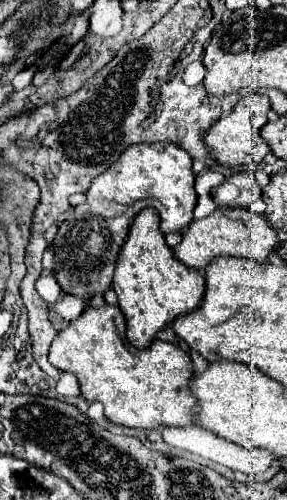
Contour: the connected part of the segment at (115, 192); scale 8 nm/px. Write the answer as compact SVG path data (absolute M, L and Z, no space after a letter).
M134 144L126 148L122 158L114 162L102 176L92 180L86 192L86 204L74 208L76 222L62 222L52 240L54 278L62 292L74 294L88 302L94 296L104 296L112 286L116 258L128 236L130 224L144 208L154 208L160 214L160 230L164 234L180 232L194 220L196 192L192 158L180 146Z

